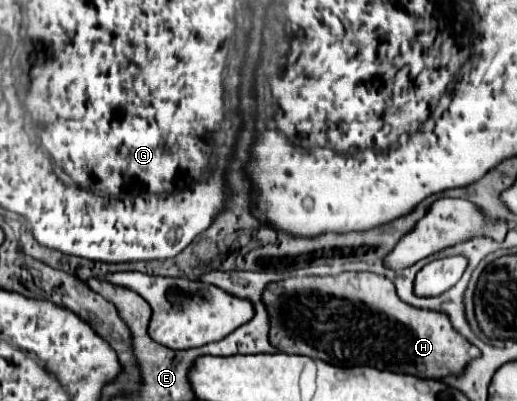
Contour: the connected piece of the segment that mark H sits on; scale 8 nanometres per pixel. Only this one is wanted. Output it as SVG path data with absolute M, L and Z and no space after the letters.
M341 272L341 274L335 274L335 276L305 276L305 278L289 278L289 280L281 280L281 282L273 282L269 284L265 290L263 290L263 304L267 308L267 314L269 314L269 342L271 346L275 346L279 352L285 352L285 354L303 354L303 356L309 356L309 358L319 358L327 364L333 364L333 366L373 366L377 370L391 370L391 372L399 372L399 374L415 374L415 376L421 376L421 378L435 378L435 380L441 380L441 378L447 378L447 376L461 376L467 368L467 364L475 358L481 356L479 348L473 346L471 342L467 342L451 324L449 316L445 312L435 312L435 310L427 310L427 308L415 308L407 302L403 302L397 292L395 292L395 284L381 276L381 274L373 274L373 272Z

